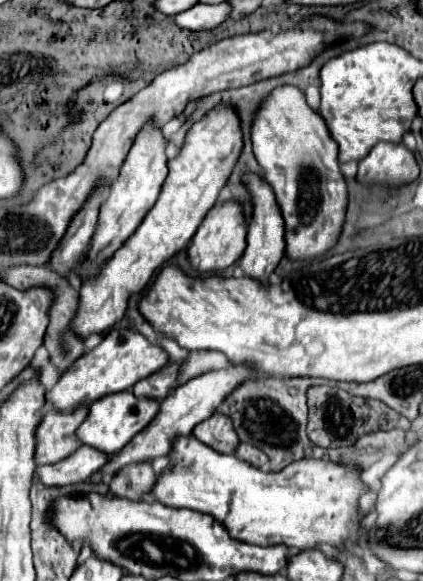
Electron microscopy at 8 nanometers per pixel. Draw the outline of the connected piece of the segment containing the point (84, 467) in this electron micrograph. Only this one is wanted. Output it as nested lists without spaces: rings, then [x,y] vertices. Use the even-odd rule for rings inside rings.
[[[81,445],[73,455],[67,459],[43,465],[37,469],[37,477],[45,485],[71,485],[71,483],[83,483],[89,479],[89,475],[97,473],[105,463],[109,463],[107,453],[101,453],[89,445]]]

